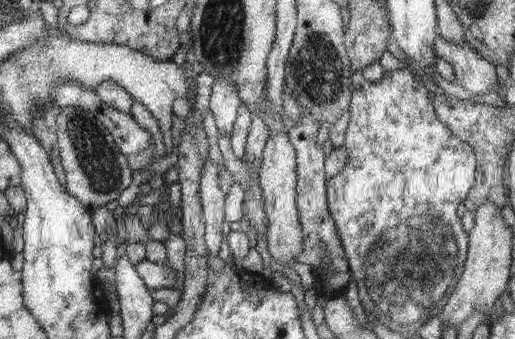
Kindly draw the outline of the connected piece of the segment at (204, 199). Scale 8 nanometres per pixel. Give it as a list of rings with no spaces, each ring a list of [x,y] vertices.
[[[208,158],[203,163],[203,169],[199,197],[203,208],[203,219],[205,220],[204,239],[208,253],[217,256],[221,243],[223,243],[221,225],[225,223],[224,199],[226,194],[219,189],[217,165]]]

